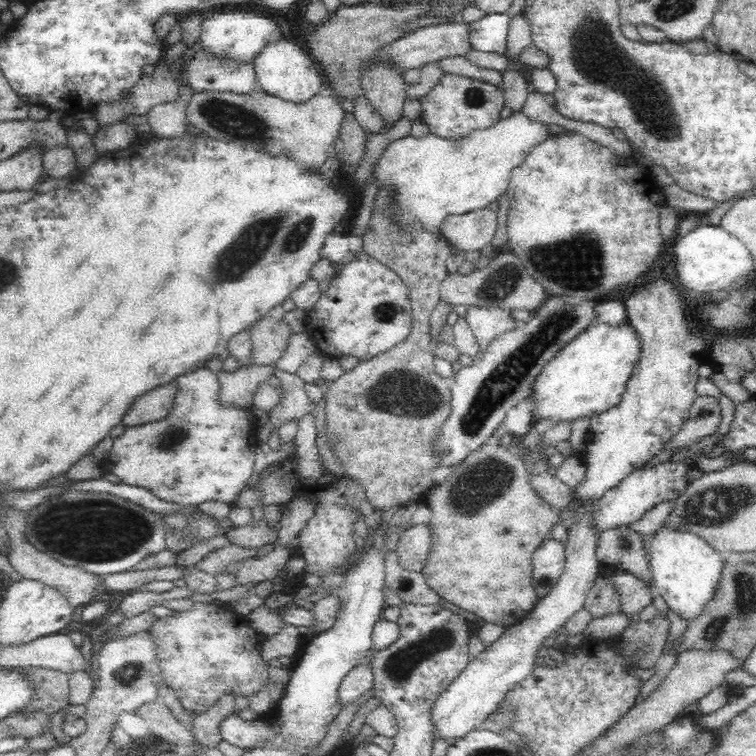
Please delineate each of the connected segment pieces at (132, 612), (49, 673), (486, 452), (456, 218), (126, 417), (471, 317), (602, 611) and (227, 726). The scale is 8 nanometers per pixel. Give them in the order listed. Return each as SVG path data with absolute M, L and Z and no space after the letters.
M174 587L171 591L154 594L154 593L133 593L123 598L116 614L124 620L136 618L140 614L144 614L150 608L159 605L162 601L174 600L174 598L185 598L191 594L190 590Z
M10 667L4 669L3 672L22 676L30 688L30 698L28 698L26 704L20 706L18 710L11 714L26 714L28 716L32 712L40 712L40 715L52 716L52 714L54 715L65 708L65 706L68 706L68 704L71 704L69 674L62 670L43 667Z
M487 441L470 450L464 460L452 464L450 474L436 488L429 489L422 501L431 512L425 524L428 552L419 571L426 587L442 600L475 613L486 623L512 628L526 620L542 598L533 585L534 551L556 526L563 524L565 513L535 490L525 462L510 449Z
M486 207L466 213L446 214L440 229L449 238L453 249L473 251L481 250L492 241L496 226L496 212Z
M162 383L144 394L138 394L128 410L120 416L121 424L128 427L162 418L170 411L172 394L174 394L172 383Z
M467 306L465 319L481 349L492 336L496 336L504 328L512 328L515 323L509 310L496 306Z
M604 573L596 577L594 586L590 588L584 600L583 608L594 618L621 612L620 597L616 594L616 590L604 580Z
M235 714L223 720L221 731L224 741L240 748L263 746L272 736L272 728L268 726L268 722L256 719L245 722Z

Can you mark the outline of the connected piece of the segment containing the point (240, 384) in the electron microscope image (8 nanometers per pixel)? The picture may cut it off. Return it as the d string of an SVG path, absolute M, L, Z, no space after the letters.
M254 364L249 367L239 367L234 372L221 369L216 372L222 384L221 398L228 403L236 403L240 408L252 408L252 390L258 382L267 380L275 374L278 368L274 364Z

